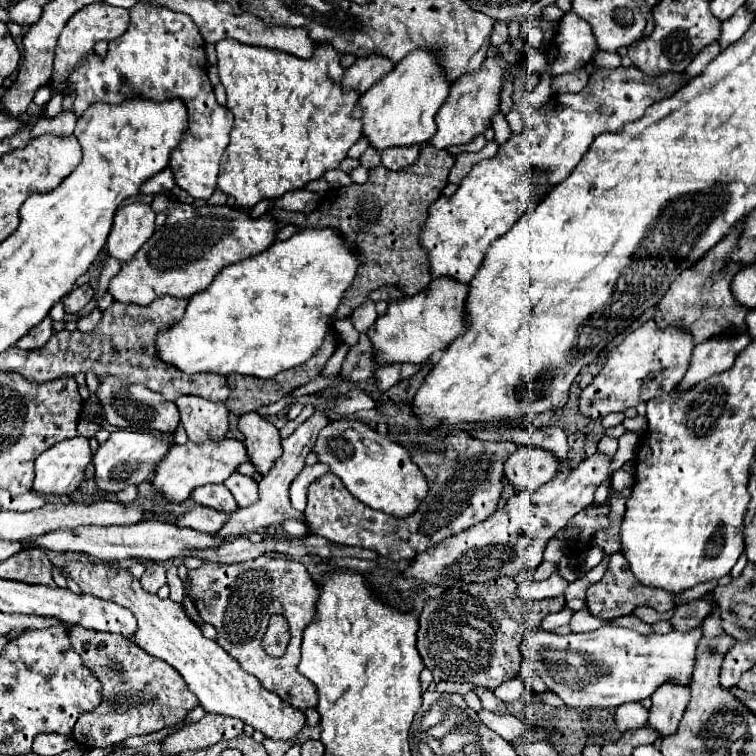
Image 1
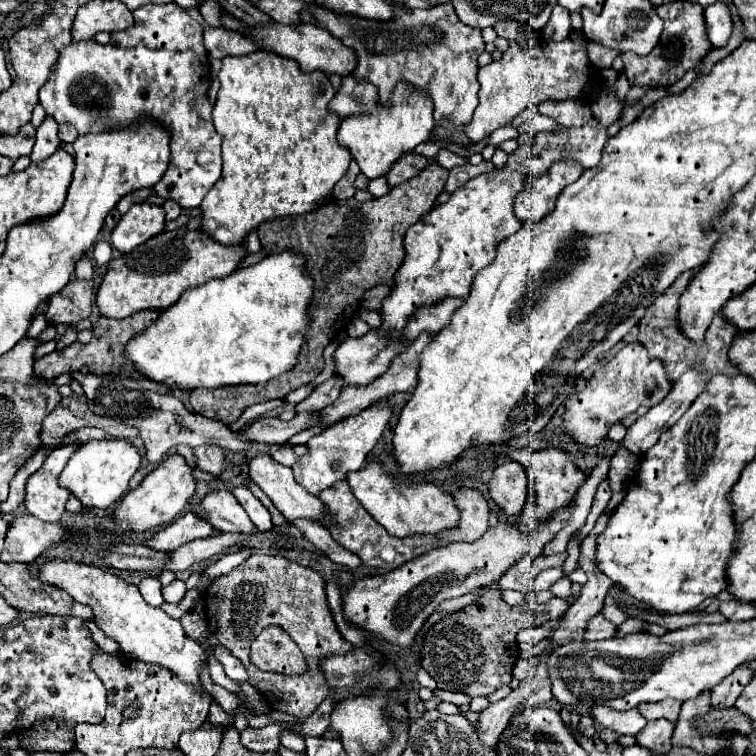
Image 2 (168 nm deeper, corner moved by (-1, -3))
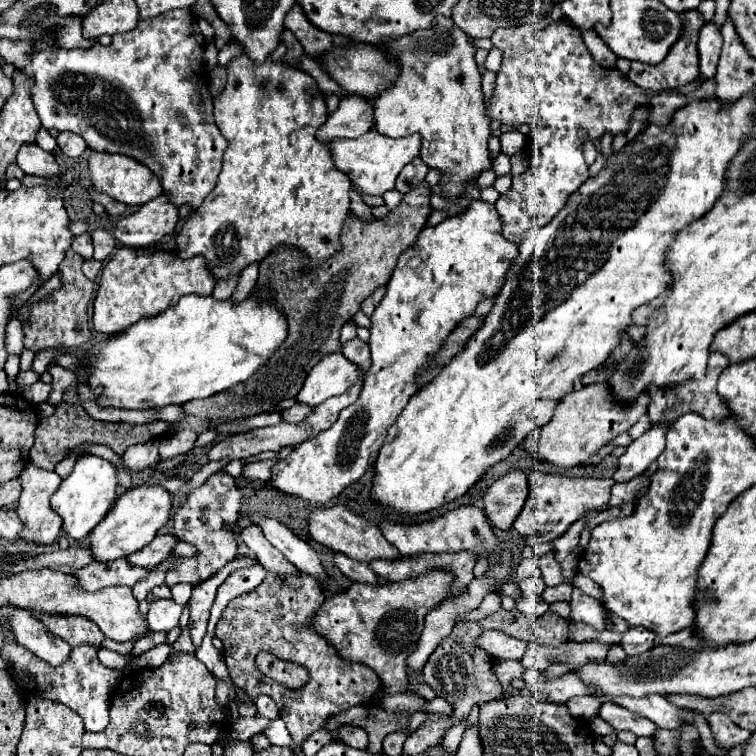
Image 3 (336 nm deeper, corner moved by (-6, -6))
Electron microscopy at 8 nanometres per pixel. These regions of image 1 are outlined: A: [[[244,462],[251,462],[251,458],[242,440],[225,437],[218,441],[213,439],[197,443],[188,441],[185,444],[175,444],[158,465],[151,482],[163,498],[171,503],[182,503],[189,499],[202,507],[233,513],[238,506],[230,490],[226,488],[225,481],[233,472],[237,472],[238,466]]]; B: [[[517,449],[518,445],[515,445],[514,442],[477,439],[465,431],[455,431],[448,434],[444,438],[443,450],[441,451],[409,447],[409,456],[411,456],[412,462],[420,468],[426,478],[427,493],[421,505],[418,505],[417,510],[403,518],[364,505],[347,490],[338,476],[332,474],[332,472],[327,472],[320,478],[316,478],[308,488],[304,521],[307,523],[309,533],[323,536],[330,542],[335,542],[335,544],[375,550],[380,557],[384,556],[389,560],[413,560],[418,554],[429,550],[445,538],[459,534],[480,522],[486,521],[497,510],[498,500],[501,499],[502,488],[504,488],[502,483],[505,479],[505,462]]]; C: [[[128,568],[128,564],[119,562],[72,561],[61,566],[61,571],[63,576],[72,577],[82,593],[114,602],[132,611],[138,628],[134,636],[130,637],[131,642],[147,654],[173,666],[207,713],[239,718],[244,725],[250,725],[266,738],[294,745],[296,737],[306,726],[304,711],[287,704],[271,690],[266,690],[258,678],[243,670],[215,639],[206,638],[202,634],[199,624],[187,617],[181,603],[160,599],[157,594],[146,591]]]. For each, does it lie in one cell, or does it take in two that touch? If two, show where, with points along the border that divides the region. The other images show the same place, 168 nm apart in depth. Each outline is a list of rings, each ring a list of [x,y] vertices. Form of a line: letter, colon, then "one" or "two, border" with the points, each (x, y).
A: two, border (224, 483), (205, 483), (199, 485), (188, 494), (189, 498)
B: one
C: one

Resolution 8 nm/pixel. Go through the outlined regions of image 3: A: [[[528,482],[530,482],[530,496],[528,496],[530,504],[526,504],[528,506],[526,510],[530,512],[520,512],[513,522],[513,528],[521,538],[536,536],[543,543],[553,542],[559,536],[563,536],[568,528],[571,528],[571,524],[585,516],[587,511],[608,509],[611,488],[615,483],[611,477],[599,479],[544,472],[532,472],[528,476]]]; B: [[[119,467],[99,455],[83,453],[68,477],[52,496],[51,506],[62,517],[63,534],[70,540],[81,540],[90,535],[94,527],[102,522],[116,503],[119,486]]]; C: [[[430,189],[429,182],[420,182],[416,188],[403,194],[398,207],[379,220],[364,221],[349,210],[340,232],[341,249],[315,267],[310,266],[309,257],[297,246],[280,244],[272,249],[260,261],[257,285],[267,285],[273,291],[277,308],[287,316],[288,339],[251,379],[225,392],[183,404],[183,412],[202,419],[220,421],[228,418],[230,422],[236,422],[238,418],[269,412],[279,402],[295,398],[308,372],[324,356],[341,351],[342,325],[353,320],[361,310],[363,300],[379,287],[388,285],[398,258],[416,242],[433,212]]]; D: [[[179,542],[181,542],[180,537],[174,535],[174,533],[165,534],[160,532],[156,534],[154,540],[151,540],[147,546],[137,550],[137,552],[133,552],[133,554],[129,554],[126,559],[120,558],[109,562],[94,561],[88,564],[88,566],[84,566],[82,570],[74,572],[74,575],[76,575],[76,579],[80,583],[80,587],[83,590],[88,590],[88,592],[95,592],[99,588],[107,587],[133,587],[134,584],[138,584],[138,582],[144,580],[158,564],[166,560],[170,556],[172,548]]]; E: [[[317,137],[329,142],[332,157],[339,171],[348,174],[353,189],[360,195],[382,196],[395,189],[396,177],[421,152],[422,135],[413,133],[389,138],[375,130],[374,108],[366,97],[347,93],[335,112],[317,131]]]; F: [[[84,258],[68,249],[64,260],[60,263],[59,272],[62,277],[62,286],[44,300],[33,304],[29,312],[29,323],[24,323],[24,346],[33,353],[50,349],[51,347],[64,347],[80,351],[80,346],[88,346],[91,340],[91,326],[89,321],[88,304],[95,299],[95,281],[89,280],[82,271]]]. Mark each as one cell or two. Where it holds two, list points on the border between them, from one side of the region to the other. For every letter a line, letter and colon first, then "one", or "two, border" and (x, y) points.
A: one
B: one
C: one
D: two, border (124, 559), (136, 566), (153, 568)
E: two, border (374, 129), (372, 128), (355, 138), (336, 137), (329, 143)
F: one

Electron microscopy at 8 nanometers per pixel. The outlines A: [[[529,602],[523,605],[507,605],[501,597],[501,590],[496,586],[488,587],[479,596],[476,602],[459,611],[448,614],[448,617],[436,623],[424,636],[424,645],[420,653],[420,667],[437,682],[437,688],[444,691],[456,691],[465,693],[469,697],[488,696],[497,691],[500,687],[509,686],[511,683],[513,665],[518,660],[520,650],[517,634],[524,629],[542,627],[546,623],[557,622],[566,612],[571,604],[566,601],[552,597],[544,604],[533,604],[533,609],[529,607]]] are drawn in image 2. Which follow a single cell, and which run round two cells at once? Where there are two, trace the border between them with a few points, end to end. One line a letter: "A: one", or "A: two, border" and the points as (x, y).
A: one

